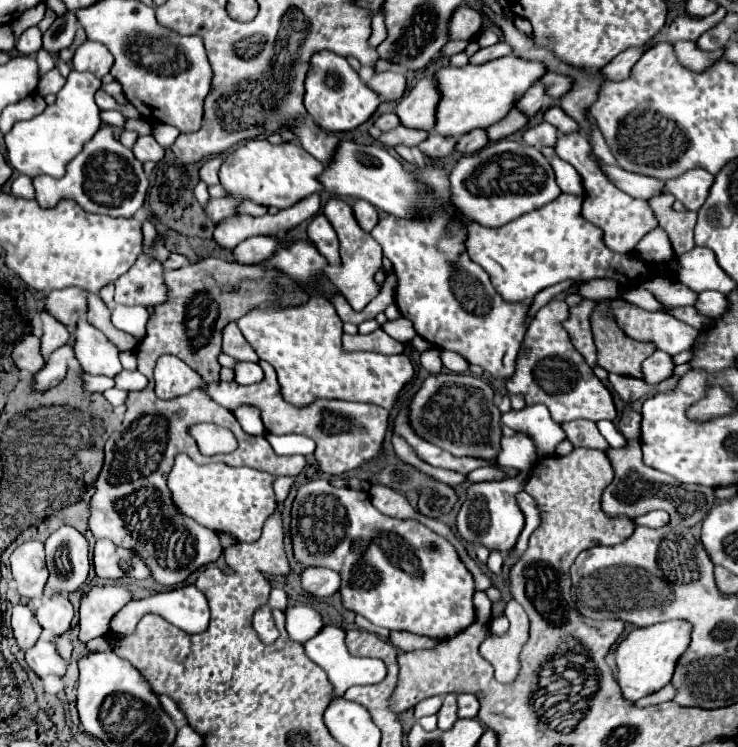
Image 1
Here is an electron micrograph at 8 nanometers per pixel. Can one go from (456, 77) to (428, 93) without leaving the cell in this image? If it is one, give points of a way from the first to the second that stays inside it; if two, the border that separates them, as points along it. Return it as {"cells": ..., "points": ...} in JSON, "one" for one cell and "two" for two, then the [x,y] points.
{"cells":"two","points":[[432,131],[437,122],[438,104],[441,102],[442,99],[441,90],[439,89],[439,84],[434,71]]}

